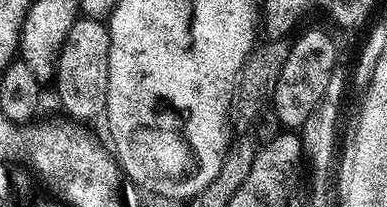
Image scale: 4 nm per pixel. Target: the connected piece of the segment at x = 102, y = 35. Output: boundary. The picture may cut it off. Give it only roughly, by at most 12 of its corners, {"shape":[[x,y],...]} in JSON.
{"shape":[[80,17],[54,84],[67,118],[105,112],[110,33]]}

